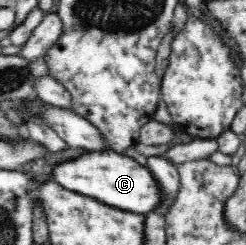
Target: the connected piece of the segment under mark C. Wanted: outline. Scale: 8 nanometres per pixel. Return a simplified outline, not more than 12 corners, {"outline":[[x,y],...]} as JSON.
{"outline":[[112,149],[60,165],[56,181],[127,212],[165,205],[152,171]]}

